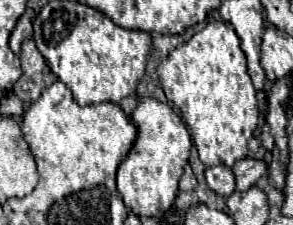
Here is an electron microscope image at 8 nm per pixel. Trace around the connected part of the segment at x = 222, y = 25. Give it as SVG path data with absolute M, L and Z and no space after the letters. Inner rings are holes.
M210 22L204 30L194 34L186 44L174 48L166 62L156 70L166 98L180 108L182 120L186 122L188 130L204 166L226 164L232 166L236 160L248 156L248 140L254 136L259 124L259 106L256 100L256 90L246 70L246 56L240 48L240 40L236 32L226 22Z

